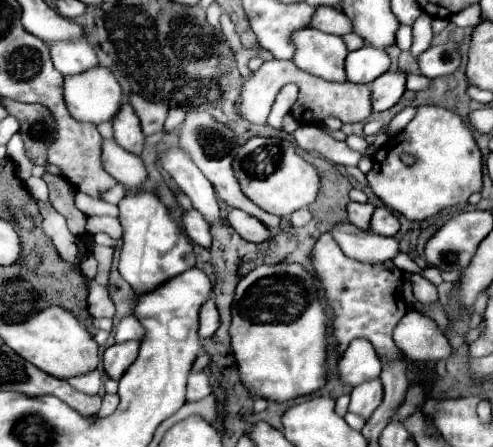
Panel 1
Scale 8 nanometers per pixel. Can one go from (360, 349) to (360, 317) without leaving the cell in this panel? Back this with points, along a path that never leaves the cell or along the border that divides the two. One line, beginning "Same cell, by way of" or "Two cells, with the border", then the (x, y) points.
Two cells, with the border (342, 354), (348, 349), (352, 340), (355, 340), (357, 337), (364, 337), (374, 345), (378, 356), (382, 360)

